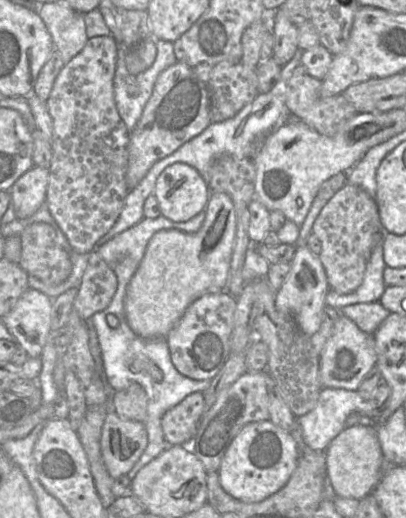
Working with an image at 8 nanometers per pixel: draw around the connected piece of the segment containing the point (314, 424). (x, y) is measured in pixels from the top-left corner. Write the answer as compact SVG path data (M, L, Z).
M323 387L315 407L306 414L295 419L301 427L303 443L315 451L324 451L330 442L345 428L349 415L361 413L369 418L377 418L381 406L376 406L372 400L364 400L357 391Z

